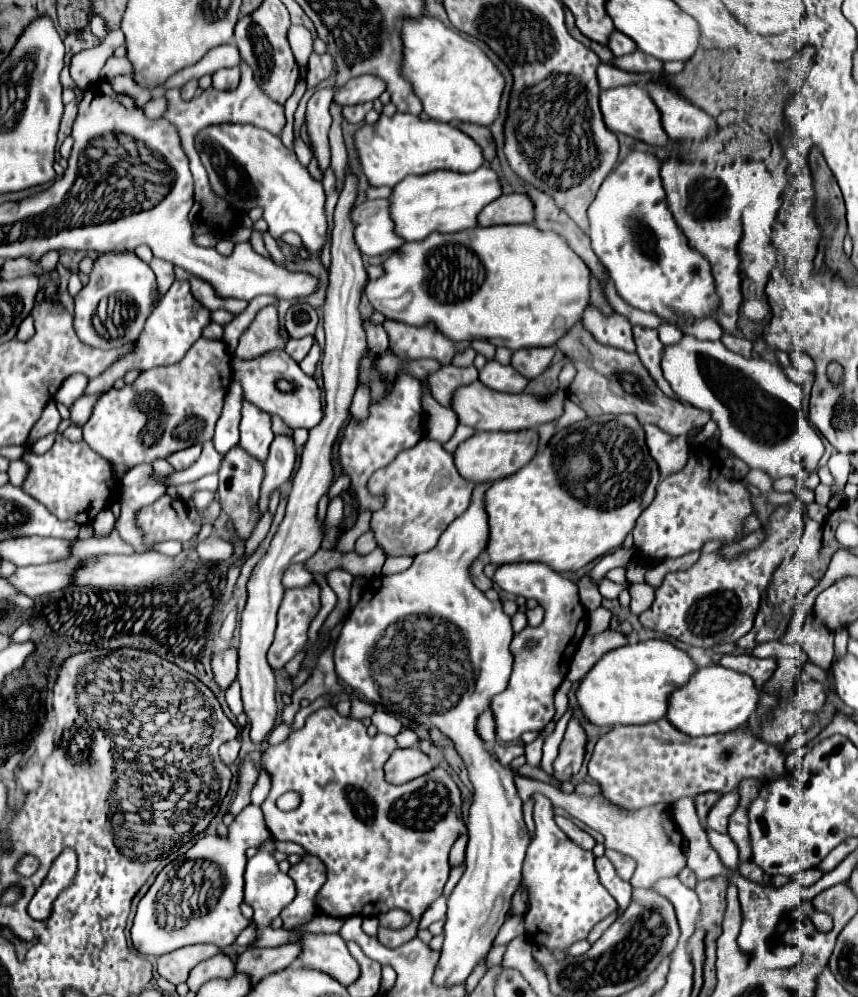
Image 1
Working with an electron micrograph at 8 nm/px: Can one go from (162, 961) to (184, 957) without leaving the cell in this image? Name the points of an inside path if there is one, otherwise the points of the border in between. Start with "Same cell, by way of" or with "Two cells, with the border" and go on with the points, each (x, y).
Same cell, by way of (173, 958)

